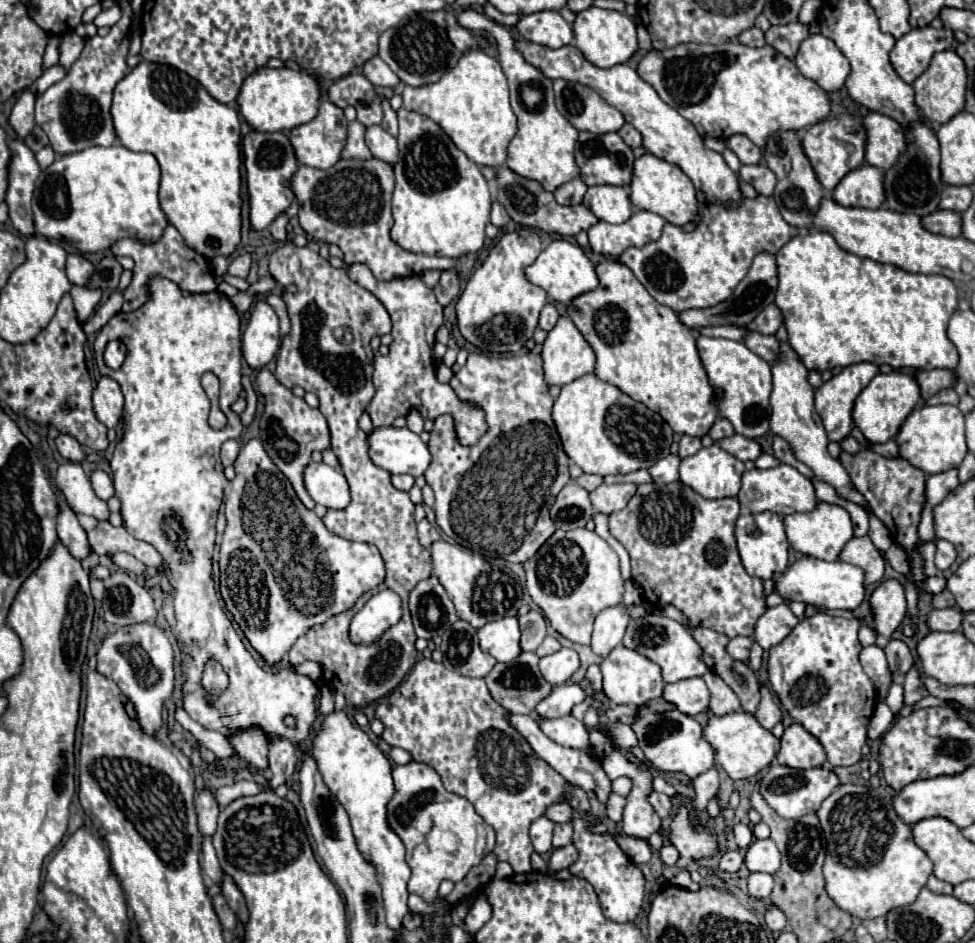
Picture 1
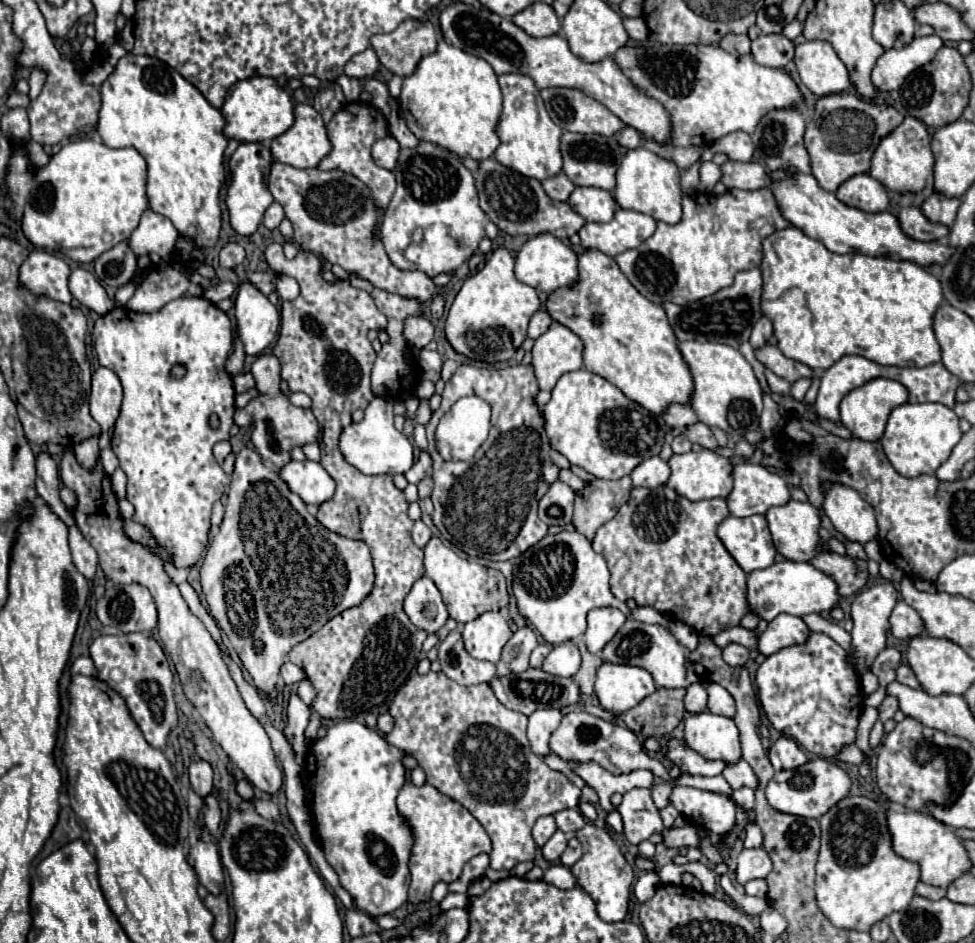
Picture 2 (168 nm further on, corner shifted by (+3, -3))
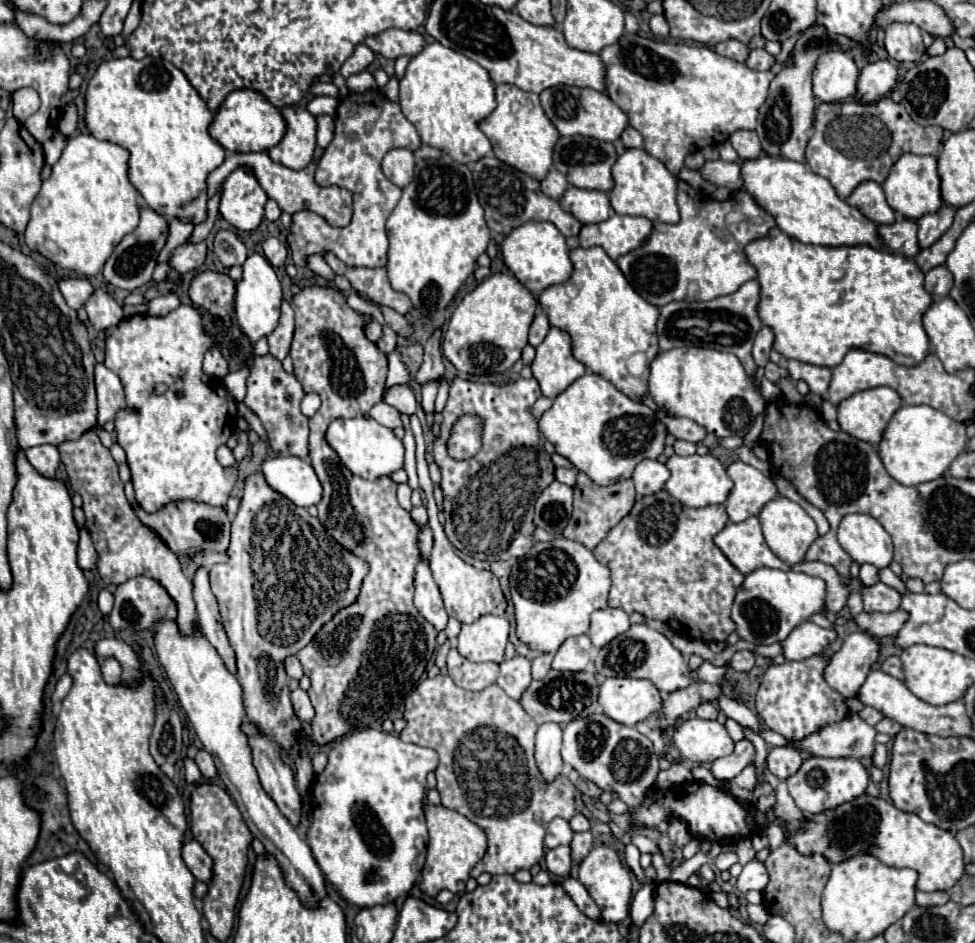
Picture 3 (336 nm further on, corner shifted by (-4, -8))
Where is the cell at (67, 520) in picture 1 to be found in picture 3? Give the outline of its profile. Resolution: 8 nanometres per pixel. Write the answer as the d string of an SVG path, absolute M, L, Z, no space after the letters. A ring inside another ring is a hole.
M39 445L39 447L31 447L25 451L29 463L45 477L49 479L55 479L57 475L57 469L61 465L61 459L59 459L59 451L57 447L53 445Z

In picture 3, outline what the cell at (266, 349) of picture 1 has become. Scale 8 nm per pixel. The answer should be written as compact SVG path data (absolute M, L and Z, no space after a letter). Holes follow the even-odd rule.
M249 255L245 265L243 265L243 279L237 283L237 295L235 295L235 313L237 313L237 323L241 327L241 333L249 341L251 347L261 337L269 337L279 323L281 317L281 283L273 271L273 267L267 263L263 255Z

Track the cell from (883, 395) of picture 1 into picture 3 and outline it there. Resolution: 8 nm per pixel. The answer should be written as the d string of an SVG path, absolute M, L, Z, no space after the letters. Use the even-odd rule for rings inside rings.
M891 387L859 391L837 405L839 425L851 437L877 445L889 419L901 405L901 397Z

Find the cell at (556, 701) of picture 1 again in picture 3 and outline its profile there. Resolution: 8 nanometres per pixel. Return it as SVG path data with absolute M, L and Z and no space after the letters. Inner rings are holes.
M557 723L539 725L535 741L535 759L545 781L553 781L561 773L563 759L559 751L561 751L561 727Z

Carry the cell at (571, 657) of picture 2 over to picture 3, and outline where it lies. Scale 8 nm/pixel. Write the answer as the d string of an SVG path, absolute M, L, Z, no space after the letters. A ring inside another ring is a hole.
M579 635L579 637L569 637L559 651L553 657L553 669L557 671L585 671L591 663L591 651L593 645L589 641L587 635Z

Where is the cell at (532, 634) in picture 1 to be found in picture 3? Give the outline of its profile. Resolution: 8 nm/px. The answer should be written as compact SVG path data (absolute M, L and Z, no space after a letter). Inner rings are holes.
M515 655L513 659L501 663L501 675L497 679L497 685L509 697L519 699L529 683L531 683L531 661L527 657Z

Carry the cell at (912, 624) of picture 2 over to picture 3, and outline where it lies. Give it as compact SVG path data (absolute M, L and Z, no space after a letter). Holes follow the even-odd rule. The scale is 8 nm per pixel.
M893 611L893 613L861 613L855 617L855 623L859 629L873 633L875 637L895 637L897 631L907 623L907 613L905 611Z

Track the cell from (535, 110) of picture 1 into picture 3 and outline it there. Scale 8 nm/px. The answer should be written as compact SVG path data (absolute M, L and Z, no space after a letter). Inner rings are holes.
M497 85L497 107L495 111L479 125L481 131L489 137L493 145L493 153L503 163L527 173L529 177L541 181L549 175L553 167L553 147L561 137L557 127L549 123L539 97L527 91L521 91L513 85Z

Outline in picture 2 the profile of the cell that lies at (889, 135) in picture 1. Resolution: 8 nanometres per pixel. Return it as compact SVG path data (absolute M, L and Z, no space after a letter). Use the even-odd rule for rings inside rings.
M906 116L904 122L896 130L892 130L876 148L870 176L876 178L880 184L884 184L884 188L888 188L894 194L916 194L926 186L926 180L932 176L932 168L934 156L930 152L928 128L920 120Z

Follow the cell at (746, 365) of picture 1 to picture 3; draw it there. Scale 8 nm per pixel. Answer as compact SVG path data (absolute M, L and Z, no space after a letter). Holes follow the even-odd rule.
M705 347L661 351L651 363L649 395L673 415L689 417L717 437L745 437L765 409L765 399L751 387L741 361Z

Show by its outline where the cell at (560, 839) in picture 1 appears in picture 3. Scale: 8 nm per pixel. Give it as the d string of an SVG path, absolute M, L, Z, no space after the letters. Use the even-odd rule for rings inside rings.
M559 845L555 849L549 849L545 855L545 865L551 875L563 879L569 875L571 869L571 847L569 845Z

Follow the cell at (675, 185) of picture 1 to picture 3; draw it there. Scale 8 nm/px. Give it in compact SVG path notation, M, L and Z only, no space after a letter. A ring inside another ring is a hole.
M627 149L613 165L615 187L611 191L611 207L621 215L641 215L651 221L677 223L677 177L645 149Z

